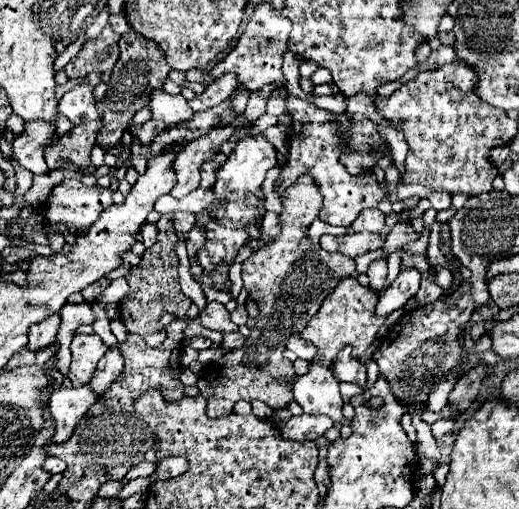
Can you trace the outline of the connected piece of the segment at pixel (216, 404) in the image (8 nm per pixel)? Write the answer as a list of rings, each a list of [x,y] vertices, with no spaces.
[[[303,175],[285,193],[281,235],[243,261],[243,289],[247,289],[251,299],[247,321],[251,335],[241,349],[229,351],[221,359],[209,363],[205,375],[197,379],[199,393],[207,399],[207,415],[211,419],[229,415],[239,399],[259,399],[271,409],[285,409],[293,401],[293,383],[297,375],[293,363],[283,357],[287,339],[289,335],[303,331],[311,315],[319,309],[319,303],[323,303],[343,275],[355,273],[355,261],[343,253],[339,253],[339,271],[303,271],[311,267],[315,261],[313,253],[319,249],[309,241],[307,231],[319,215],[321,203],[323,197],[315,181]]]

